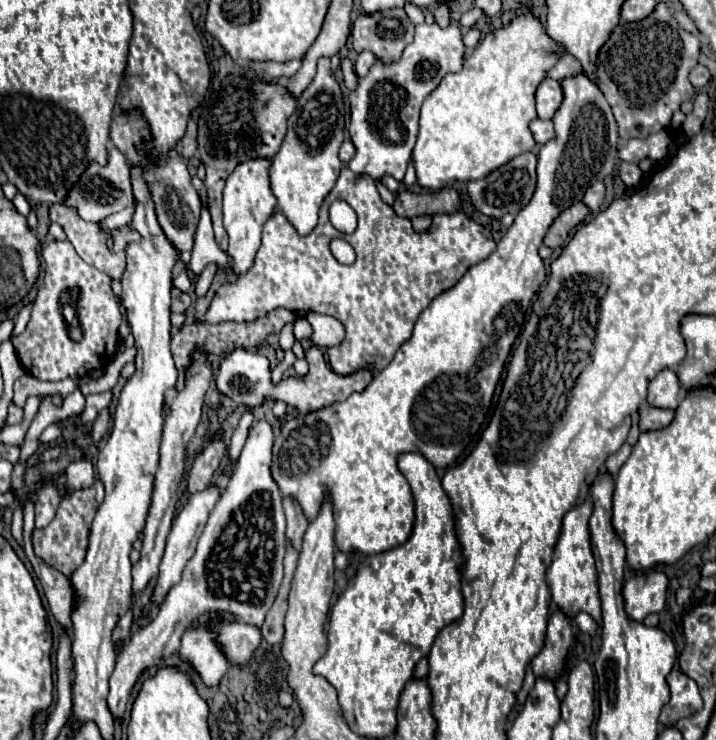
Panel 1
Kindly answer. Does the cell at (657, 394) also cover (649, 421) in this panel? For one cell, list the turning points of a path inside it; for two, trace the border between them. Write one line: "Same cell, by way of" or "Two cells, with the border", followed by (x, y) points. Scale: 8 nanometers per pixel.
Two cells, with the border (645, 404), (649, 405), (650, 407), (664, 408), (675, 411)

